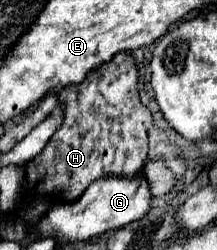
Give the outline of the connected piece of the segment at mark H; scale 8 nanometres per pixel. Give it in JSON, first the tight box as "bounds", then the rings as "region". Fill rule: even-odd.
{"bounds":[24,53,152,201],"region":[[[116,53],[110,63],[92,69],[80,85],[64,87],[64,95],[74,95],[74,97],[64,99],[64,121],[60,129],[56,129],[48,145],[28,163],[24,201],[28,199],[28,195],[40,195],[40,193],[46,193],[50,201],[74,201],[92,181],[100,177],[116,175],[130,179],[142,173],[148,153],[148,129],[152,125],[152,113],[148,111],[146,105],[142,105],[136,81],[138,81],[138,71],[134,67],[134,59],[130,57],[130,53]]]}

